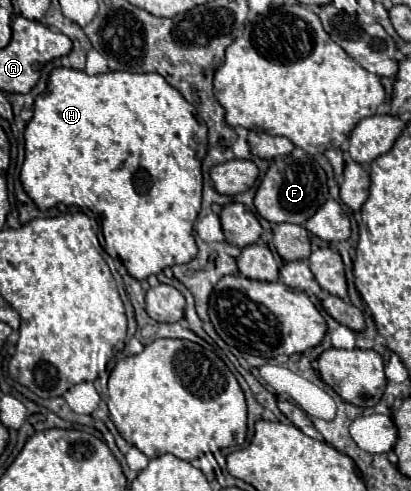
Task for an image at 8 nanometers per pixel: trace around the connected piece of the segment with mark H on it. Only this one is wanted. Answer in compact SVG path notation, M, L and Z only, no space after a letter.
M55 69L49 77L47 91L35 99L33 119L25 128L25 161L21 167L21 183L25 193L35 201L39 209L55 207L57 203L75 205L81 209L91 209L101 219L103 237L105 237L105 251L119 259L131 277L147 279L149 275L161 273L165 267L189 263L197 255L197 245L193 239L193 223L199 215L202 203L203 176L201 161L207 153L205 143L205 123L199 123L193 113L193 105L185 101L185 97L173 89L161 75L157 73L127 73L127 71L107 71L103 75L87 75L85 71L77 69Z

